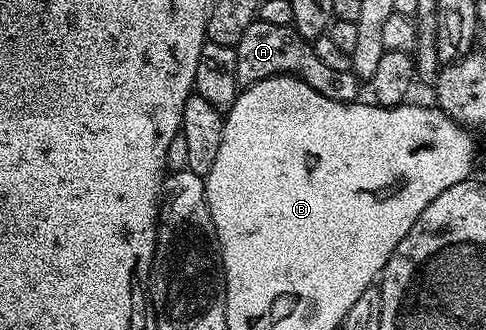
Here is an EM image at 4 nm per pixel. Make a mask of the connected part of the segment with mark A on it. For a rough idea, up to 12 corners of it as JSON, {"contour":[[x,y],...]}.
{"contour":[[257,19],[234,50],[240,86],[290,75],[354,102],[360,78],[333,71],[292,26]]}

